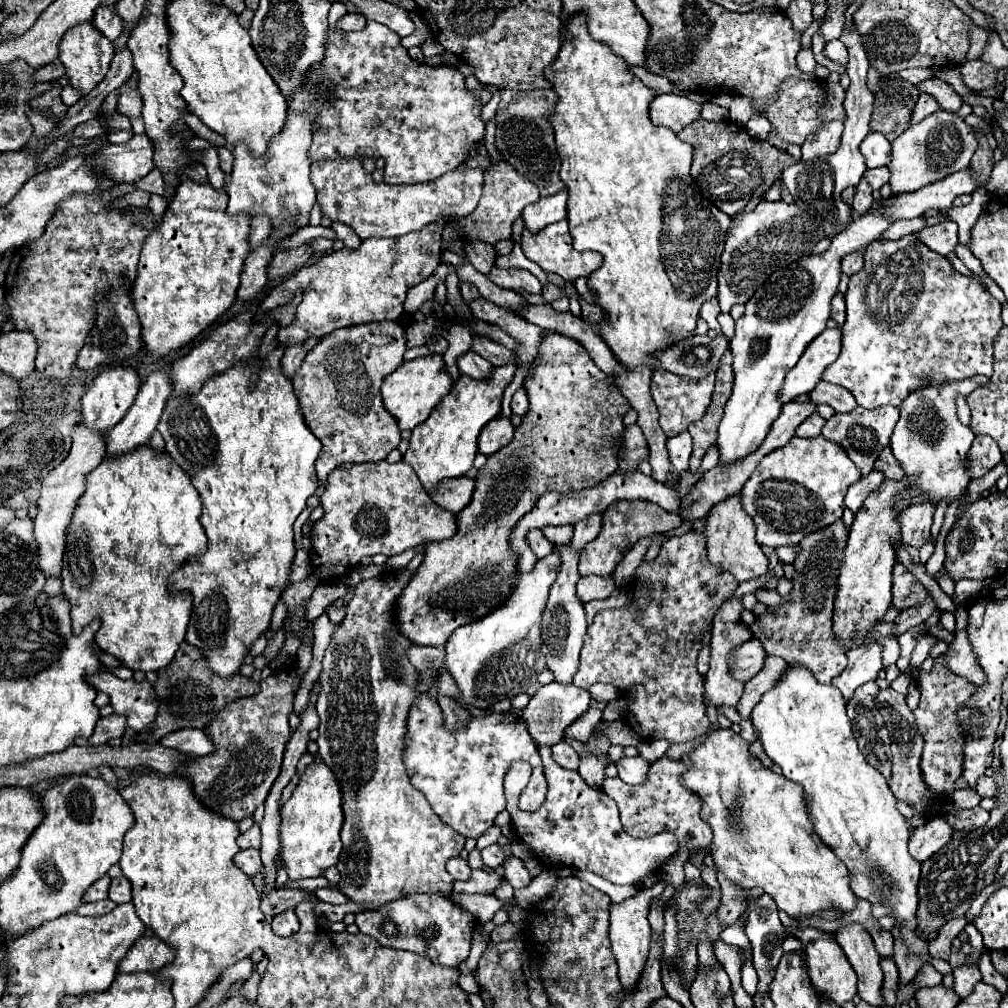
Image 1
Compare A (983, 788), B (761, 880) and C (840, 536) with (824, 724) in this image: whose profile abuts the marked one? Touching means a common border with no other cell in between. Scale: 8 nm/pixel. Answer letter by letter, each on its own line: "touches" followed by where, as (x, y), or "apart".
A: apart
B: touches (819, 836)
C: touches (810, 672)

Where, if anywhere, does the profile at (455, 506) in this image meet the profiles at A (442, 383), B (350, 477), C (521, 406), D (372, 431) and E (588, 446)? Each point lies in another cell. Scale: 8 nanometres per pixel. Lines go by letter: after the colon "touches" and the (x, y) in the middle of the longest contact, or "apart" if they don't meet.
A: apart
B: touches (438, 505)
C: apart
D: apart
E: touches (470, 499)

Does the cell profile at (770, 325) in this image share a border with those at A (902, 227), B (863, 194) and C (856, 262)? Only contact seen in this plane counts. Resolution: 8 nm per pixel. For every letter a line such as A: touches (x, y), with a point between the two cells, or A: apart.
A: touches (883, 230)
B: touches (861, 214)
C: touches (847, 254)

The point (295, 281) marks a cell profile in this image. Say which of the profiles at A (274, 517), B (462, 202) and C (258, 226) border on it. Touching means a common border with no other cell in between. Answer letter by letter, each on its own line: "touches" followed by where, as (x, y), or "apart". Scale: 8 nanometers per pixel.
A: touches (279, 339)
B: touches (406, 233)
C: apart

